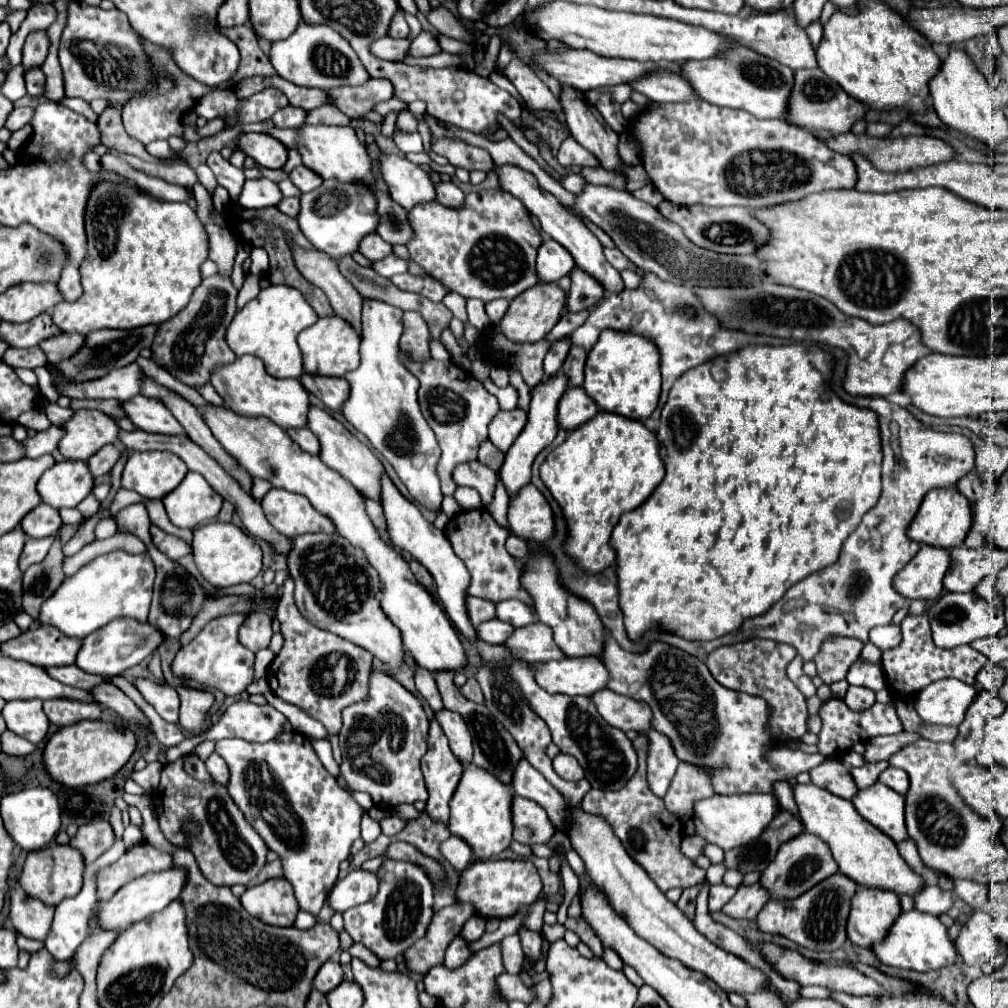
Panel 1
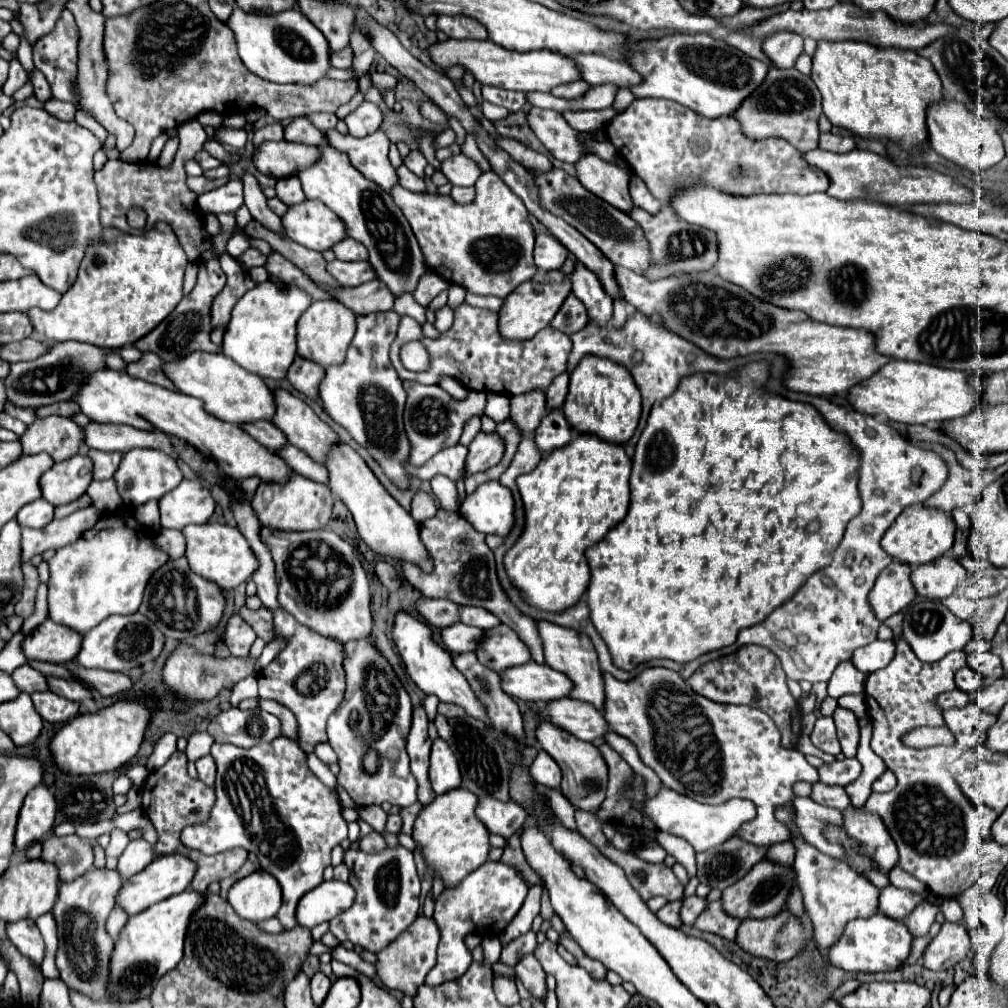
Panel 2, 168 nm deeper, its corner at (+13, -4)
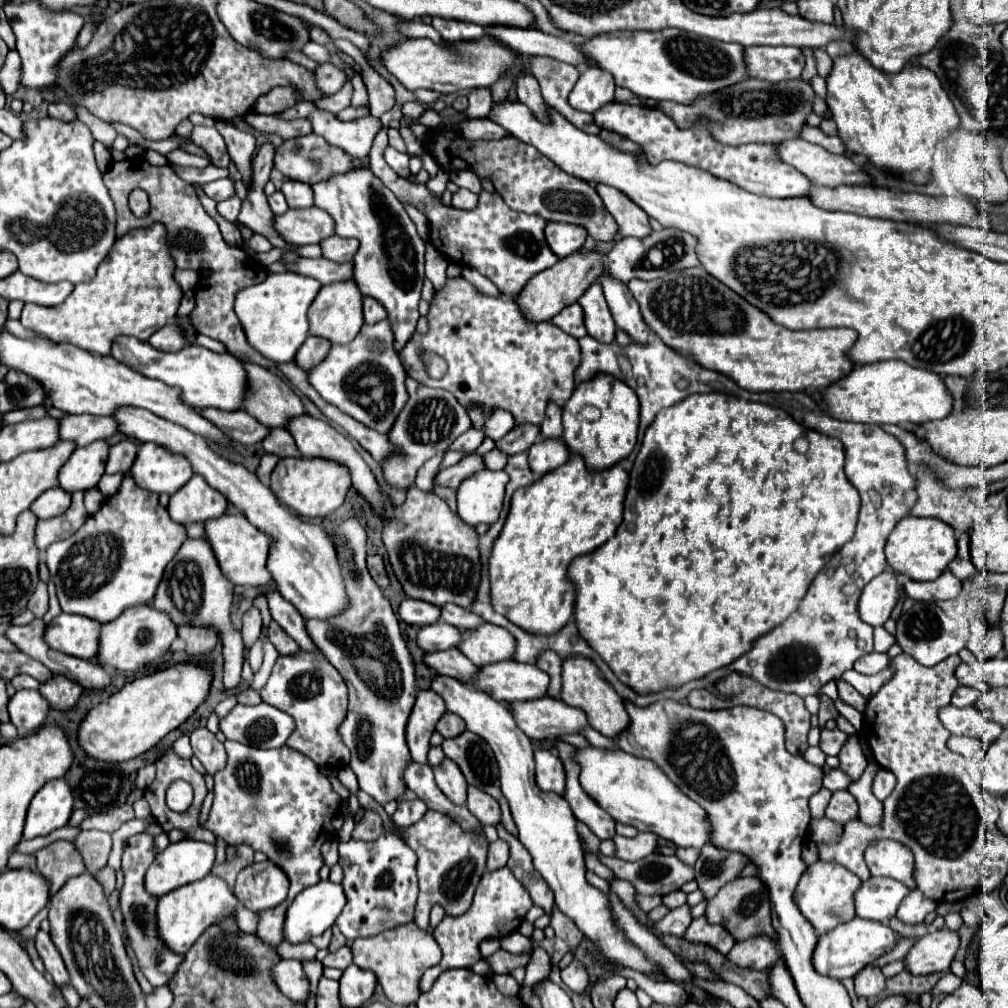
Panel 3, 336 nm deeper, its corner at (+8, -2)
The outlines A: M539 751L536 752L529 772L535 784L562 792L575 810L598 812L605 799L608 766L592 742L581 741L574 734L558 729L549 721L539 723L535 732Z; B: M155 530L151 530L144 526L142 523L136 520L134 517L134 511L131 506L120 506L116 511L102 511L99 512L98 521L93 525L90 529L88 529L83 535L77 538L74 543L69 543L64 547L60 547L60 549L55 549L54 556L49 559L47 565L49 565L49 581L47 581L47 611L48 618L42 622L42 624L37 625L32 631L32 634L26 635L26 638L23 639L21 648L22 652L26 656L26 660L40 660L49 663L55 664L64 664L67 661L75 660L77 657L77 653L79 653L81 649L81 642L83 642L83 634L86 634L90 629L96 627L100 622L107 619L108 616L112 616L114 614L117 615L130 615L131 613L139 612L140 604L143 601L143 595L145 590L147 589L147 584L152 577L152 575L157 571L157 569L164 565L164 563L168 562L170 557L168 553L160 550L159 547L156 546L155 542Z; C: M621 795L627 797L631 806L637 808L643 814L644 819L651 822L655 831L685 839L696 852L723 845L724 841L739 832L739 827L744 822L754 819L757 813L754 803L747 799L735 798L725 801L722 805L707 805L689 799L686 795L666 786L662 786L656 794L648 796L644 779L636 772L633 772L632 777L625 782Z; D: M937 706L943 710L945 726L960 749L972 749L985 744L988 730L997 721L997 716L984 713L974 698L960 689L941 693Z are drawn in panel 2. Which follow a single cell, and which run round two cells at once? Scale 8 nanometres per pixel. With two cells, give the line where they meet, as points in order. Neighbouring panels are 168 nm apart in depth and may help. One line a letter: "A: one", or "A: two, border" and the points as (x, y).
A: two, border (539, 748), (543, 749), (559, 767), (562, 775), (559, 789)
B: two, border (48, 618), (65, 625), (82, 634)
C: one
D: two, border (973, 698), (964, 706), (943, 710)

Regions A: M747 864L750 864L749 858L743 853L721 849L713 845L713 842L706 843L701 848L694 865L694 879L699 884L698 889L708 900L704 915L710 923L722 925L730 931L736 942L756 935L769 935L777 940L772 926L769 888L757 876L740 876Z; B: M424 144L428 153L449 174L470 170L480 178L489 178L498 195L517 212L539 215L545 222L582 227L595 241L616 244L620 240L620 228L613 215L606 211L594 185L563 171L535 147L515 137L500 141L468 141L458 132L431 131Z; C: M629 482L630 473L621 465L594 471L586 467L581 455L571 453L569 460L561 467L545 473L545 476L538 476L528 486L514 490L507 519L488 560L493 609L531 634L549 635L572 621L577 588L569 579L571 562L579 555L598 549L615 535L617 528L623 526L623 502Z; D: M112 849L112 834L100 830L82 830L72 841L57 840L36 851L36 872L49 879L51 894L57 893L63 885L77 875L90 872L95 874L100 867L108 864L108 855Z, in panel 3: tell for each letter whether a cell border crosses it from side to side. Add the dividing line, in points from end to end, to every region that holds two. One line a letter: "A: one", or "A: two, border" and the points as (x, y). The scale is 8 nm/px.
A: two, border (739, 876), (727, 882), (708, 900)
B: one
C: one
D: two, border (74, 842), (73, 844), (80, 853), (88, 871)

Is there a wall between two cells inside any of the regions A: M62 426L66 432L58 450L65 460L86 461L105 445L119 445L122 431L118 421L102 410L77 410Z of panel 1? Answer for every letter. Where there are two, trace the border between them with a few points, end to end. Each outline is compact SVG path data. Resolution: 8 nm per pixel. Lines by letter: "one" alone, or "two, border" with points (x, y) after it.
A: one

